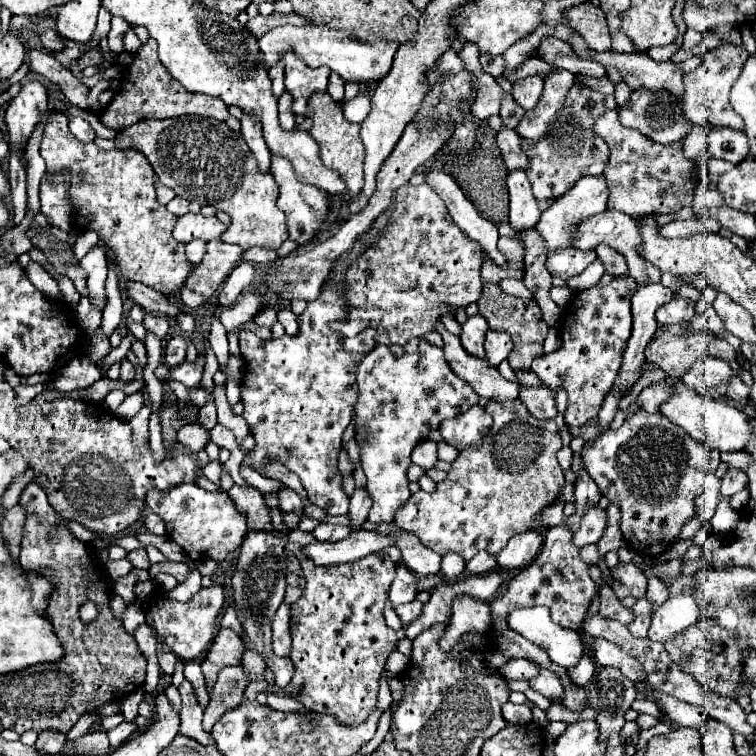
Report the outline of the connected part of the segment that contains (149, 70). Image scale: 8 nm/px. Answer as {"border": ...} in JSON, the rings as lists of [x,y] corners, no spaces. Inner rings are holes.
{"border":[[[152,38],[148,40],[148,44],[141,45],[138,52],[134,54],[134,64],[127,67],[127,74],[120,80],[120,84],[122,86],[118,88],[114,100],[104,108],[100,116],[102,124],[114,130],[128,128],[142,118],[174,118],[174,116],[184,116],[184,114],[210,116],[220,122],[228,118],[228,108],[222,100],[214,96],[206,96],[206,94],[186,92],[186,88],[182,88],[182,84],[178,84],[178,80],[170,76],[170,72],[162,66],[158,58],[156,44]]]}

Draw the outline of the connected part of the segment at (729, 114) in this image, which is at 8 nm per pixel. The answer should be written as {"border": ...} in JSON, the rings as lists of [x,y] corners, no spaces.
{"border":[[[726,42],[718,52],[708,52],[704,56],[702,66],[694,72],[683,76],[683,83],[686,86],[684,94],[684,114],[690,122],[700,124],[707,132],[711,128],[732,128],[732,130],[744,130],[744,120],[734,112],[734,108],[728,102],[728,94],[732,84],[738,80],[744,62],[748,60],[748,52],[742,46],[734,46]]]}

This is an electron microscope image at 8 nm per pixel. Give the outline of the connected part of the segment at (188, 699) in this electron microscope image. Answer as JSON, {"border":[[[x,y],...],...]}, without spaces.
{"border":[[[184,680],[178,686],[178,692],[182,696],[182,710],[180,710],[182,724],[180,724],[180,734],[186,734],[188,738],[198,740],[204,746],[214,744],[214,738],[208,732],[204,732],[204,728],[202,728],[202,714],[204,714],[204,710],[200,708],[198,698],[194,696],[194,690],[192,690],[190,682]]]}

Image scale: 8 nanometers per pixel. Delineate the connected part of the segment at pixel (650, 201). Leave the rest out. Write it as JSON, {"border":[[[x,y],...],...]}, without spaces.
{"border":[[[610,110],[598,118],[594,134],[610,146],[610,162],[604,170],[610,186],[610,210],[640,218],[648,214],[670,214],[682,210],[684,206],[692,206],[696,194],[696,180],[692,174],[694,162],[684,156],[682,142],[658,144],[638,130],[622,126],[616,110]]]}

